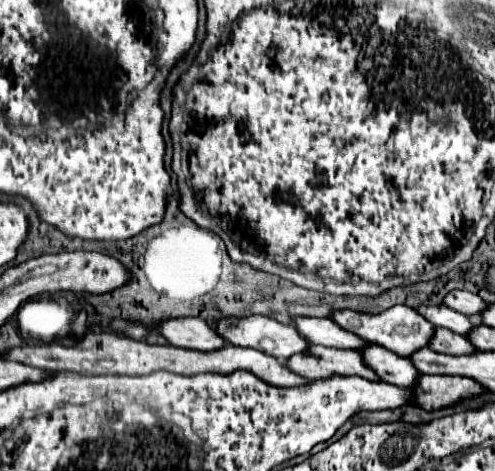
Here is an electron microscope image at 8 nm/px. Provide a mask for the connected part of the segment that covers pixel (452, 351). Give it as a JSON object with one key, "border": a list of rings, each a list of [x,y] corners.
{"border":[[[447,328],[435,330],[435,334],[429,342],[429,348],[435,352],[441,352],[441,354],[449,354],[449,356],[467,356],[467,354],[477,352],[477,348],[465,336],[455,334]]]}

